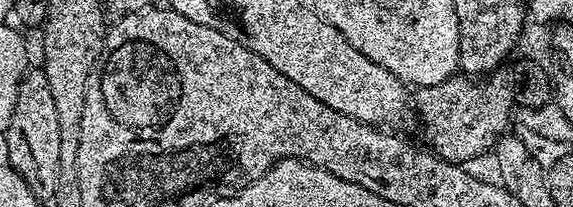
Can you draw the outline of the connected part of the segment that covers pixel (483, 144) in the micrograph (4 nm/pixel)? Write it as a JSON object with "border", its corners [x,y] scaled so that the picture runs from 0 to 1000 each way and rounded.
{"border":[[[869,329],[859,357],[838,386],[818,386],[805,454],[805,493],[777,493],[775,430],[752,415],[729,415],[717,488],[724,517],[726,565],[735,589],[747,700],[757,744],[773,773],[799,792],[820,792],[831,763],[866,710],[871,671],[883,643],[888,565],[899,536],[895,449],[895,343]]]}

